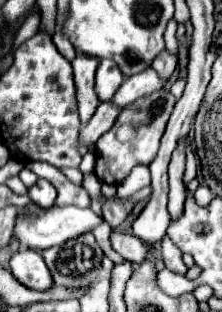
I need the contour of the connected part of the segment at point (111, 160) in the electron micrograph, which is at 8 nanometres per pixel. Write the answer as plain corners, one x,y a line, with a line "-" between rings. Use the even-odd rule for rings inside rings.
158,90
150,96
144,96
132,104
128,104
126,108
122,108
120,116
116,118
114,126
102,134
96,142
96,168
94,168
94,174
100,182
106,182
106,184
120,184
134,166
138,164
150,164
158,152
158,144
160,144
160,138
164,134
164,128
166,128
166,122
172,114
172,106
176,104
176,98
172,96
170,90
-
122,124
132,124
136,134
132,140
126,140
126,142
120,142
118,140
118,126

